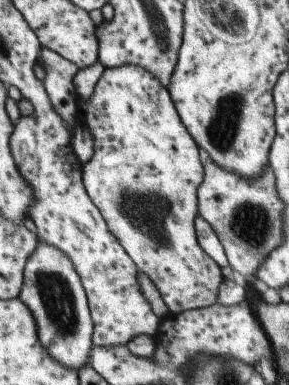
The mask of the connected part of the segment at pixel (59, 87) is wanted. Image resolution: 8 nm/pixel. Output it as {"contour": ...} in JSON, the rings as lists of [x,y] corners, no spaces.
{"contour":[[[43,48],[41,65],[45,65],[46,73],[45,88],[49,98],[52,99],[56,113],[68,124],[68,129],[73,132],[75,127],[75,114],[78,112],[76,86],[74,78],[80,71],[75,63],[69,62],[65,57],[55,51]]]}

